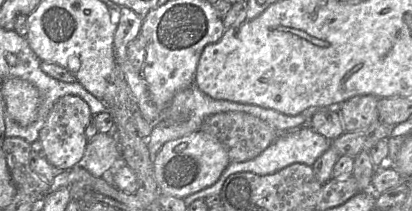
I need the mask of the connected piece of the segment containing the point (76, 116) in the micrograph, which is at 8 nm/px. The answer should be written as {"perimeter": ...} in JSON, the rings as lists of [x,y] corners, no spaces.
{"perimeter":[[[65,95],[54,103],[39,132],[38,140],[43,146],[48,162],[57,172],[79,165],[88,143],[85,130],[92,117],[89,105],[79,96]]]}

